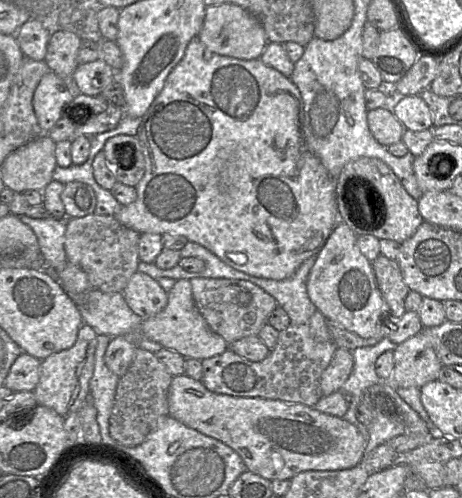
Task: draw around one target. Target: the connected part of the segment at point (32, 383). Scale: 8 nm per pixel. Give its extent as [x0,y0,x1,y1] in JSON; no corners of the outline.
[4,352,40,392]

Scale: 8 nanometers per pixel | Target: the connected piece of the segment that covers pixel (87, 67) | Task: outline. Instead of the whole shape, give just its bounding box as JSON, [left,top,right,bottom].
[73,59,116,96]

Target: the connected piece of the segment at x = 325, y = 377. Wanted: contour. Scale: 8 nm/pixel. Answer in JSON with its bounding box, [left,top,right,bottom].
[320,347,353,396]

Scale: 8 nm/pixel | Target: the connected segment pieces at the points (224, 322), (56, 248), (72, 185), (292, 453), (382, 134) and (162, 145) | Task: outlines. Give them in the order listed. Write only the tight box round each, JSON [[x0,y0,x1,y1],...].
[[189,278,277,345],[19,216,68,271],[61,181,96,218],[168,374,366,481],[368,104,404,147],[113,36,339,280]]

